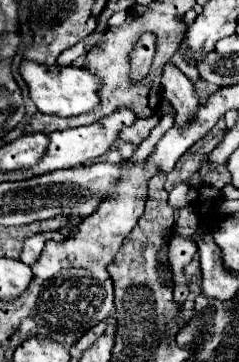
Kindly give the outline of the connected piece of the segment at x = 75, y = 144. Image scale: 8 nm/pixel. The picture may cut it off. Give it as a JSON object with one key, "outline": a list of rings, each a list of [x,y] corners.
{"outline":[[[120,108],[120,110],[104,116],[102,120],[96,120],[94,124],[52,132],[50,134],[50,146],[48,146],[44,160],[30,170],[22,170],[24,178],[30,178],[32,174],[46,174],[46,172],[60,170],[60,168],[76,168],[80,164],[86,164],[88,160],[96,158],[98,154],[108,152],[108,148],[118,140],[118,134],[122,132],[122,128],[128,128],[130,124],[134,124],[136,118],[138,116],[130,108]]]}

